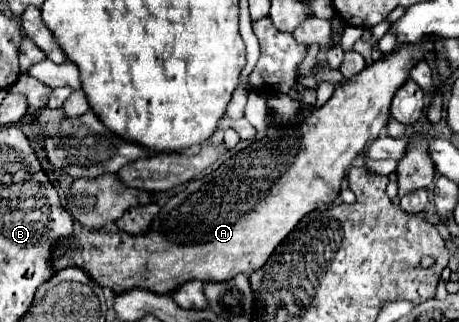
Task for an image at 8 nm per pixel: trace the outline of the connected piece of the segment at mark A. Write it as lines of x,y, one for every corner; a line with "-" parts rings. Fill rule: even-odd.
425,40
425,44
397,44
395,50
383,54
381,60
365,66
357,76
353,76
351,80
345,80
343,84
337,84
335,86
335,92
333,96
317,110
313,110
313,114
309,118
305,118
301,124
285,124
285,126
271,126
271,130
261,138
261,140
255,140
251,146
247,146
245,150
237,152
235,156
231,156
229,160
225,160
217,170
213,170
209,176
205,178
199,178
199,180
191,180
187,184
187,188
183,192
179,192
177,196
173,196
163,208
161,212
155,216
153,224
151,224
151,230
147,234
139,234
139,236
133,236
133,234
127,234
127,232
81,232
77,230
73,236
69,238
63,238
55,250
53,250
53,266
55,270
63,270
67,266
79,266
83,270
89,272
89,276
101,284
101,286
109,286
113,292
125,292
125,290
131,290
131,288
143,288
143,290
151,290
151,292
157,292
157,294
169,294
173,292
179,284
183,284
185,280
213,280
213,282
221,282
221,280
231,280
233,276
237,276
239,272
251,276
257,268
261,268
261,264
265,264
265,260
269,260
269,256
273,254
273,248
277,248
277,244
281,244
281,240
285,240
285,236
299,224
299,220
317,210
317,208
327,208
337,196
339,196
339,188
341,188
341,182
345,178
345,170
353,164
353,160
363,152
363,148
379,138
379,136
385,136
387,132
387,120
389,120
389,106
391,106
391,100
395,96
395,92
409,80
409,72
411,68
427,56
427,44
433,42
433,40

